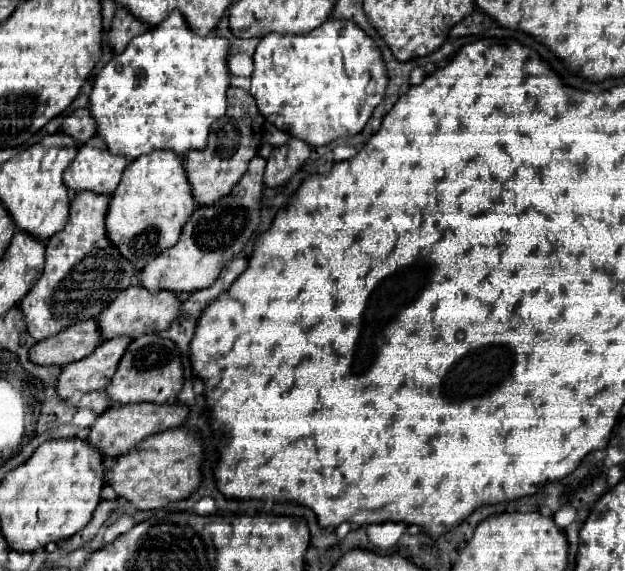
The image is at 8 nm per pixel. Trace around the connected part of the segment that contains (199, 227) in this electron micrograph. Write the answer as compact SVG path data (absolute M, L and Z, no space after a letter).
M252 158L242 182L238 182L238 186L234 186L234 190L222 198L222 202L216 202L214 206L202 206L202 210L196 208L182 228L180 240L142 268L140 286L152 294L160 290L170 290L176 294L196 292L212 286L222 268L244 248L260 222L260 200L264 188L262 174L262 160Z

